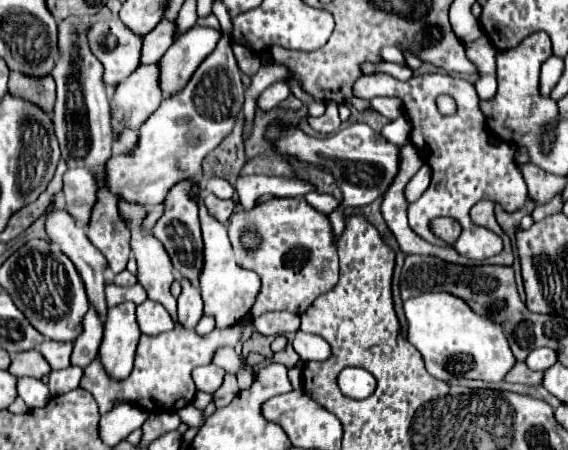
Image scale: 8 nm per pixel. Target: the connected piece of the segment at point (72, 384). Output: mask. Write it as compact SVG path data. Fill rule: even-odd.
M67 367L67 369L61 369L61 371L53 371L49 375L49 391L51 391L51 397L57 397L61 393L69 393L73 389L79 387L79 381L81 381L81 375L83 375L83 369L79 367Z

